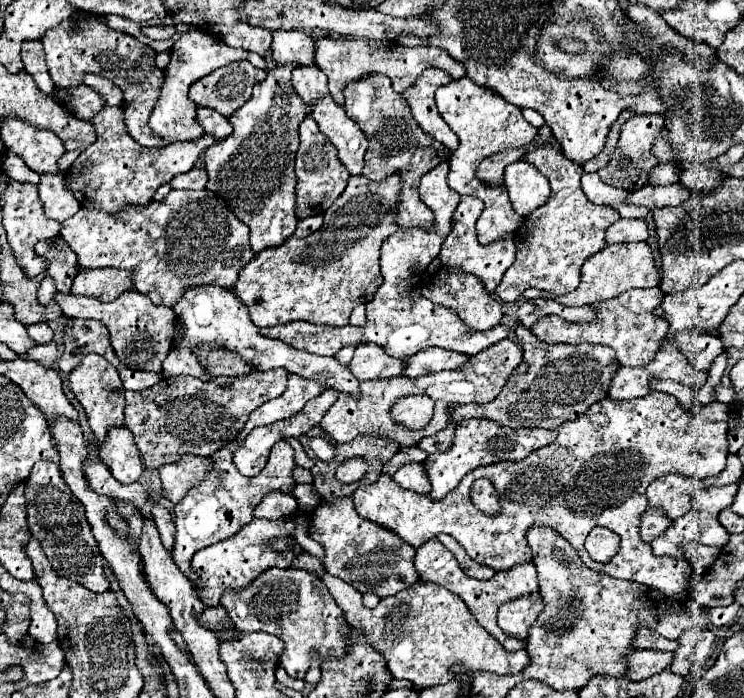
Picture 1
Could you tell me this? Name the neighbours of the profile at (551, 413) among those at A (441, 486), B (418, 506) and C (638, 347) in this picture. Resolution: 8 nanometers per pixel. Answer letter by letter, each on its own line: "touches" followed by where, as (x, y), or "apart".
A: touches (494, 422)
B: touches (583, 414)
C: touches (577, 343)

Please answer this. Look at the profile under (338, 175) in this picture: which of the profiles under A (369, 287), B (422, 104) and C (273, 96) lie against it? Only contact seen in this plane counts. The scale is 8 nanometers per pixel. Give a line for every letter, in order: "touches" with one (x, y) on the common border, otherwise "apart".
A: touches (339, 195)
B: apart
C: touches (294, 169)

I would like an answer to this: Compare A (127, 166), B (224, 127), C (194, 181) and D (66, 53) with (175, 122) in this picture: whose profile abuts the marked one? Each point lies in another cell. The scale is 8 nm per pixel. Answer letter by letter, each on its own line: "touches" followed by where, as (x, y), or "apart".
A: touches (186, 141)
B: touches (197, 121)
C: apart
D: touches (152, 111)

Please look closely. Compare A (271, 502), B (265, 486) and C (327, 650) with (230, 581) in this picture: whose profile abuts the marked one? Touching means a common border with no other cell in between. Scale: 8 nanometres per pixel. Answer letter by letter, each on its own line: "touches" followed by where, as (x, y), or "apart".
A: touches (273, 519)
B: touches (212, 545)
C: touches (251, 582)

